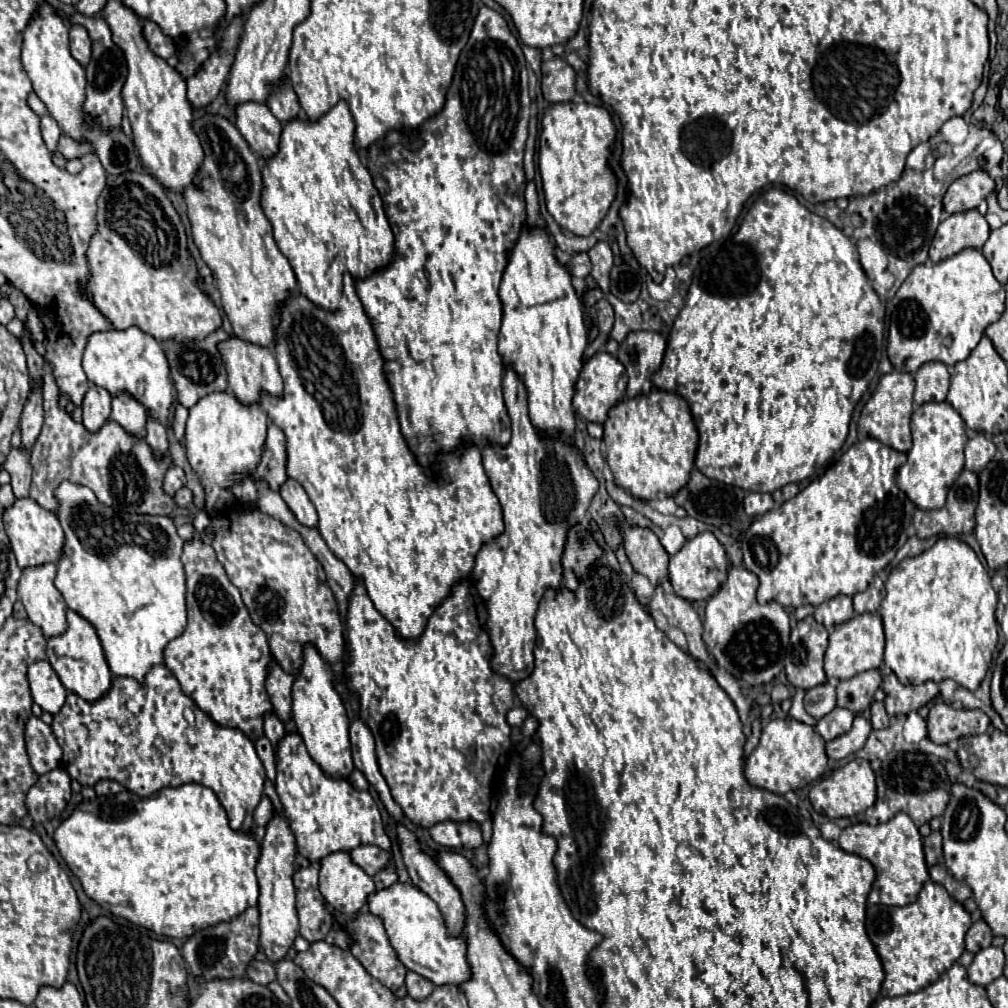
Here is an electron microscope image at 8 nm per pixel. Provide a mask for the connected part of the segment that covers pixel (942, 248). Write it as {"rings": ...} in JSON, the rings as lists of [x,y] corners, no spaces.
{"rings":[[[977,210],[951,214],[937,228],[937,234],[929,248],[929,258],[933,262],[939,262],[965,248],[981,248],[987,242],[987,238],[987,220]]]}

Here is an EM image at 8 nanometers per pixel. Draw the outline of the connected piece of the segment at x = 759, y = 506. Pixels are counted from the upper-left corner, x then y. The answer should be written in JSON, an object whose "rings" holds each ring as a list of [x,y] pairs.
{"rings":[[[747,492],[745,496],[745,512],[749,516],[761,516],[769,512],[775,506],[771,494],[759,494],[759,492]]]}

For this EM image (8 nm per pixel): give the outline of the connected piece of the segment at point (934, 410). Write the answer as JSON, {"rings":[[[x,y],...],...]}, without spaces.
{"rings":[[[927,402],[915,408],[911,418],[913,450],[907,452],[907,462],[899,468],[897,486],[921,510],[939,510],[945,506],[947,490],[963,470],[963,448],[967,442],[965,422],[947,402]]]}

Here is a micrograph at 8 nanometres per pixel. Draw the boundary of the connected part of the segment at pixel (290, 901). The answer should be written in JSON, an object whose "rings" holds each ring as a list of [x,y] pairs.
{"rings":[[[273,810],[273,816],[271,820],[267,822],[265,826],[265,838],[263,838],[263,844],[261,844],[261,856],[257,860],[257,880],[259,880],[259,928],[261,928],[261,936],[259,936],[259,942],[261,942],[261,948],[265,952],[265,956],[271,960],[271,962],[279,962],[285,958],[287,950],[293,946],[293,940],[297,936],[297,912],[295,912],[295,886],[293,886],[293,872],[295,872],[295,836],[289,828],[289,820],[285,816],[285,812],[277,812]]]}

